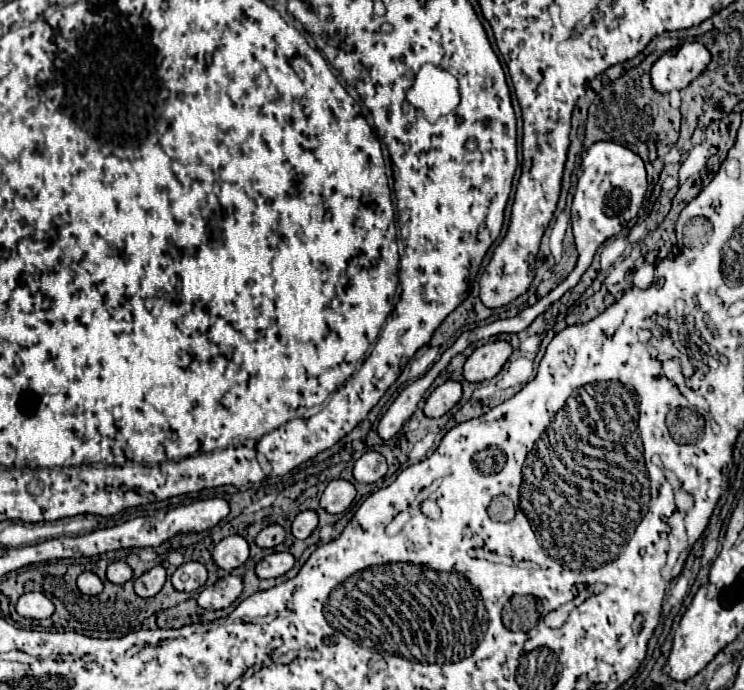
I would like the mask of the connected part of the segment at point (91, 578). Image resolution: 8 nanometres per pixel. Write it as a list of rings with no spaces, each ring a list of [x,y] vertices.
[[[82,572],[78,576],[78,588],[82,590],[82,594],[98,596],[102,592],[102,580],[92,572]]]

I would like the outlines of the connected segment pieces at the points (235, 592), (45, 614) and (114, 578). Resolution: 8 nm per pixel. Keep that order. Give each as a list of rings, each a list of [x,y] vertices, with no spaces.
[[[228,574],[224,578],[220,578],[214,586],[204,588],[196,600],[204,610],[224,610],[240,594],[242,594],[242,578]]]
[[[30,592],[20,596],[20,600],[16,602],[16,612],[24,618],[34,618],[34,620],[44,620],[50,618],[54,614],[54,604],[38,592]]]
[[[112,562],[108,566],[108,580],[114,584],[124,584],[128,580],[132,580],[132,570],[126,562]]]

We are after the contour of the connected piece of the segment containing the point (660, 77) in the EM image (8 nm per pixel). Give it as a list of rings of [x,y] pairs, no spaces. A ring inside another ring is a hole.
[[[686,42],[662,54],[650,70],[650,82],[656,92],[686,88],[710,62],[710,52],[700,42]]]

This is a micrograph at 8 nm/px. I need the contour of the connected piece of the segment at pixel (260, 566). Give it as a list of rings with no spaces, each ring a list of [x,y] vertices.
[[[274,552],[256,564],[256,576],[260,580],[278,578],[284,576],[292,566],[294,566],[294,556],[290,552]]]

